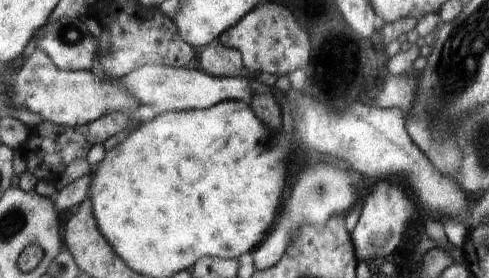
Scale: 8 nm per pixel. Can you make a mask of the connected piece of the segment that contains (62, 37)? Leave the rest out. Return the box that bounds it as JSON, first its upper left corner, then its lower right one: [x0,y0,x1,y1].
[36,18,99,70]

